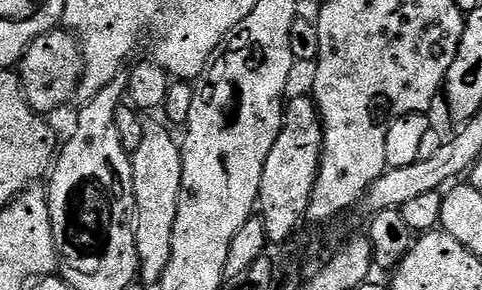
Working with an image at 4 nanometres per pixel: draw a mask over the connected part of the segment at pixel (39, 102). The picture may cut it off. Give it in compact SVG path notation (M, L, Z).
M58 27L35 39L35 43L31 43L21 56L19 66L21 90L27 103L39 115L50 115L63 108L81 88L82 68L81 46L72 32Z

